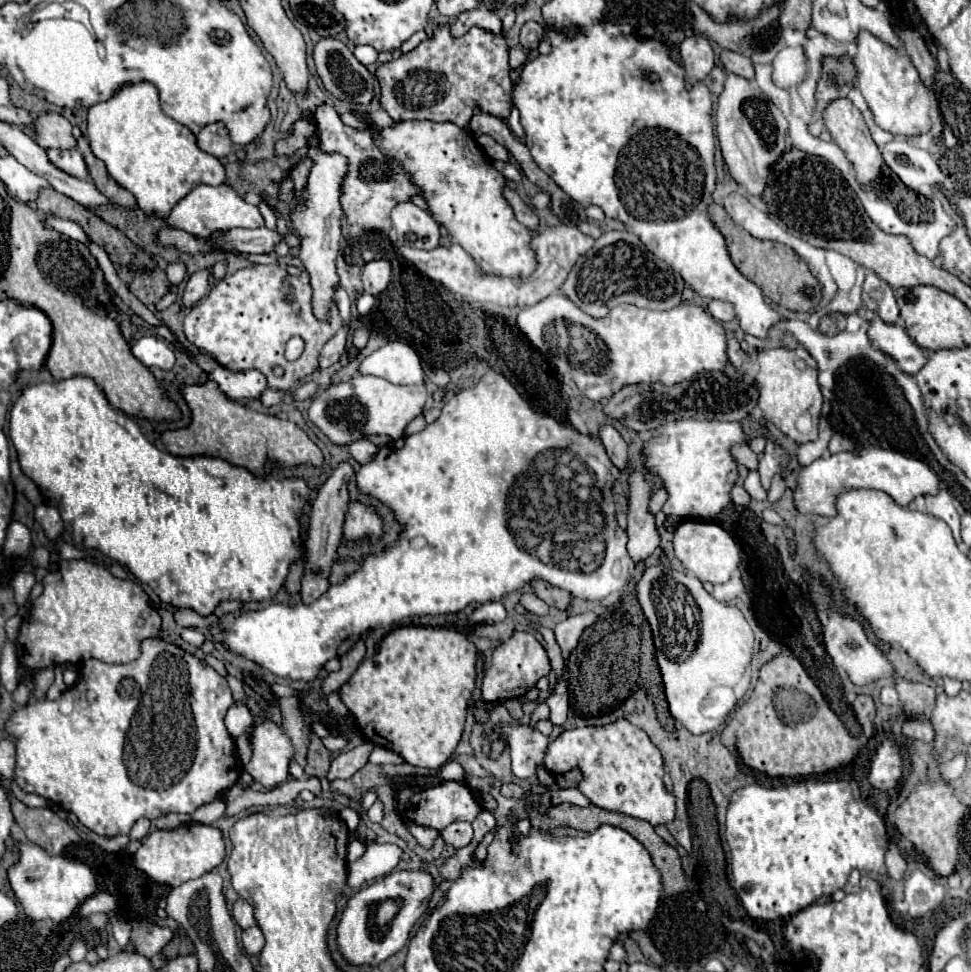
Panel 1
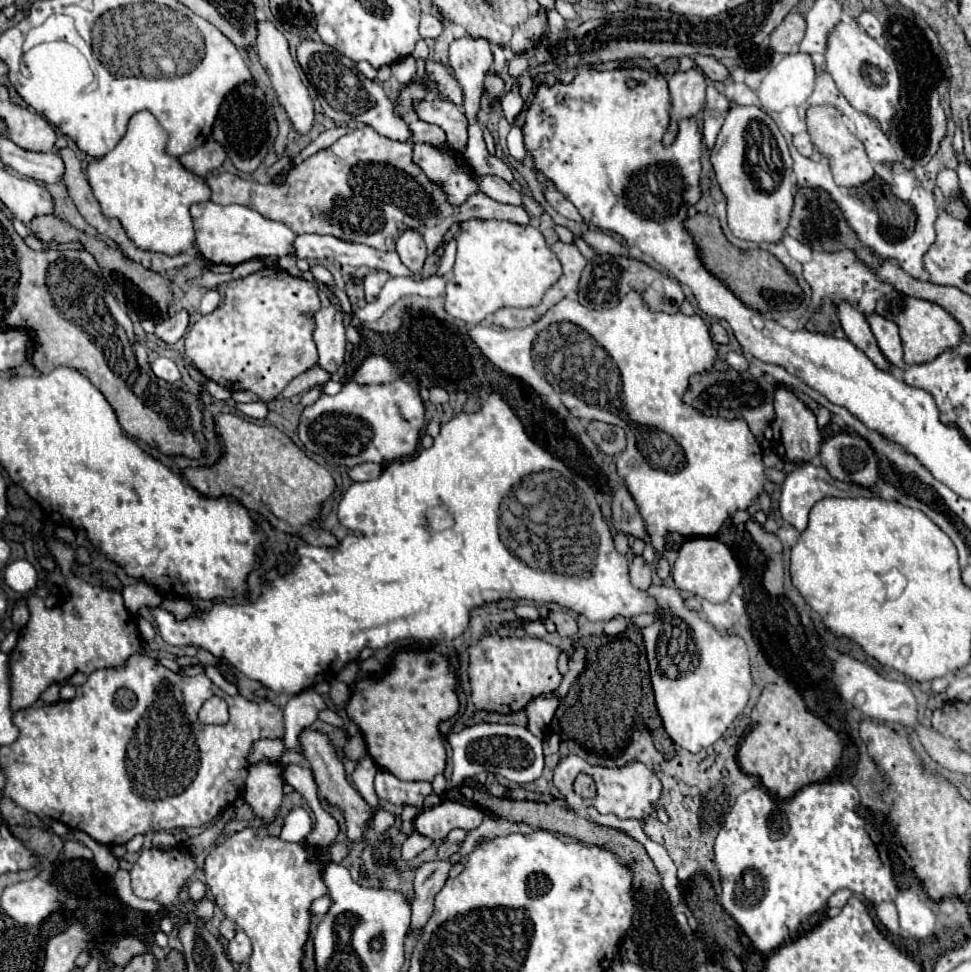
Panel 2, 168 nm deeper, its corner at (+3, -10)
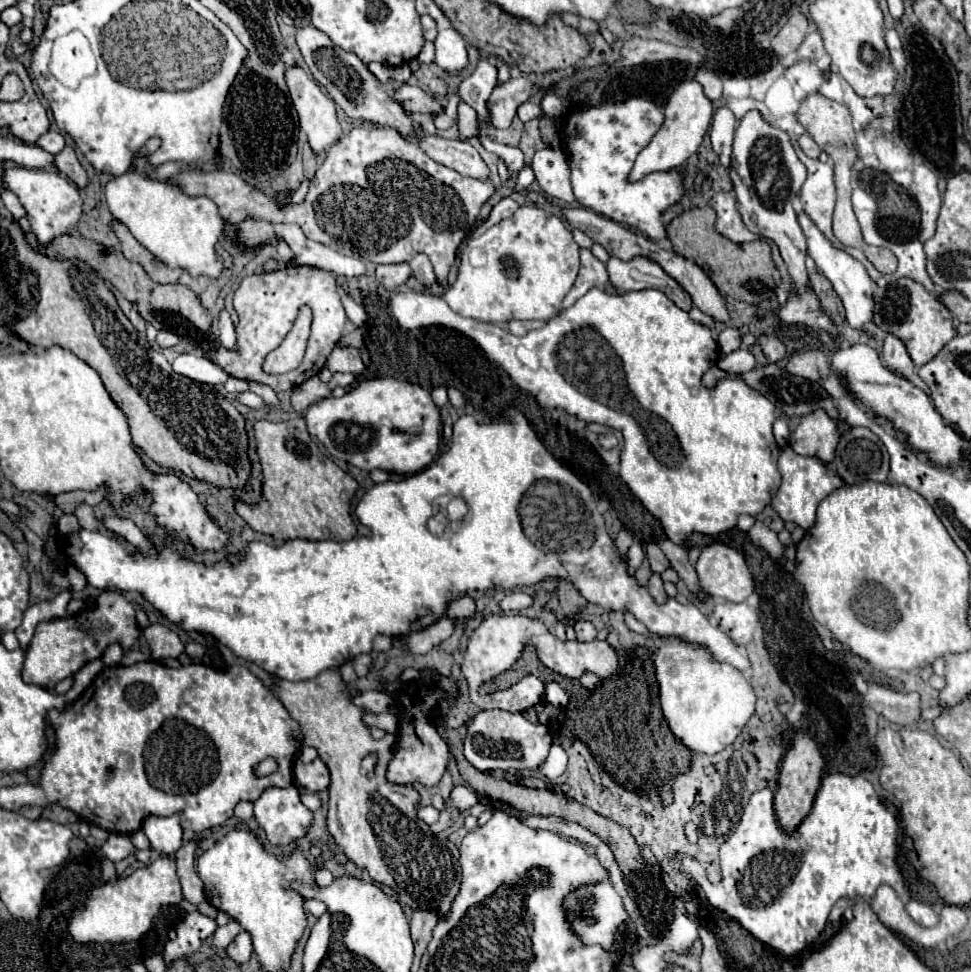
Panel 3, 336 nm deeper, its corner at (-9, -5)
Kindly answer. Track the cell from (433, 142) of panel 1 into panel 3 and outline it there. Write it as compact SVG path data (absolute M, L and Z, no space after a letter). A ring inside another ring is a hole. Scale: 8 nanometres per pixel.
M537 204L519 206L515 216L501 220L485 234L471 238L461 252L459 276L455 284L441 296L455 312L481 322L511 320L549 320L559 314L561 302L571 290L579 270L579 246L565 222Z

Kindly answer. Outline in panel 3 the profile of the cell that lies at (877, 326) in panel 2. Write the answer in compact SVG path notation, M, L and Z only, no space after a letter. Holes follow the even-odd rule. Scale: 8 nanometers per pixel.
M891 334L885 338L885 346L883 346L883 356L881 360L885 362L885 366L895 372L895 374L901 374L903 378L911 380L915 386L919 386L927 396L931 396L931 392L927 390L927 384L917 376L915 372L915 364L913 360L909 358L907 350L905 350L905 344L897 338L893 338Z

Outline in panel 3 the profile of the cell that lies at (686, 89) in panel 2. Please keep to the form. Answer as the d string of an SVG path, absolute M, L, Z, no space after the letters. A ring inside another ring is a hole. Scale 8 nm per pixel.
M685 80L681 82L675 92L669 96L669 102L665 106L665 120L659 132L651 138L647 148L643 148L635 160L635 166L631 168L627 180L629 182L639 182L651 172L667 172L679 168L703 142L703 136L707 134L707 128L711 124L713 116L713 106L711 100L705 98L703 88L695 80Z

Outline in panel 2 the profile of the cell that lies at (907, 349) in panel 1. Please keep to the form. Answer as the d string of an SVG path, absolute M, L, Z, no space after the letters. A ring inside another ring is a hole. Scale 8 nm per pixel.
M839 303L839 319L841 319L841 327L847 335L847 339L851 343L855 343L855 347L859 347L877 367L883 367L883 371L893 369L891 363L887 363L887 359L883 359L883 353L879 351L879 345L875 343L875 335L871 333L871 327L863 315L861 309L857 309L857 305L849 305L849 303Z

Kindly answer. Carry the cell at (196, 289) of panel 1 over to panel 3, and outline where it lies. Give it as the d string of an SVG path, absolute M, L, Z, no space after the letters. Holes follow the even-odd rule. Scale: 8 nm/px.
M161 330L161 332L157 334L157 344L159 344L159 348L171 348L171 346L175 346L175 344L179 344L179 342L181 342L181 338L179 338L177 334L173 334L173 332Z

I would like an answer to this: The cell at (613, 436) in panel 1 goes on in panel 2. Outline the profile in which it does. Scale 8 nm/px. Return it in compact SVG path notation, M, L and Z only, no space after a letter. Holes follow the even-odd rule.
M619 487L613 493L613 523L615 523L617 531L645 539L649 543L649 535L645 531L643 519L639 515L639 509L637 509L631 493L627 491L627 487Z

